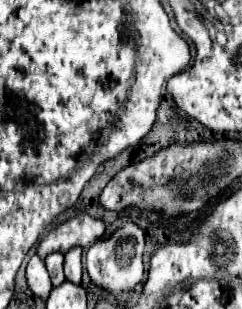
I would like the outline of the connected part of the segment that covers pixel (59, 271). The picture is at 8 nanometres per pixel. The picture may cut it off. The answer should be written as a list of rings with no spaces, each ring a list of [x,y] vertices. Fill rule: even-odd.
[[[50,253],[46,259],[46,269],[52,277],[52,285],[60,285],[66,277],[64,277],[64,269],[62,269],[62,263],[64,263],[64,255],[62,253]]]

